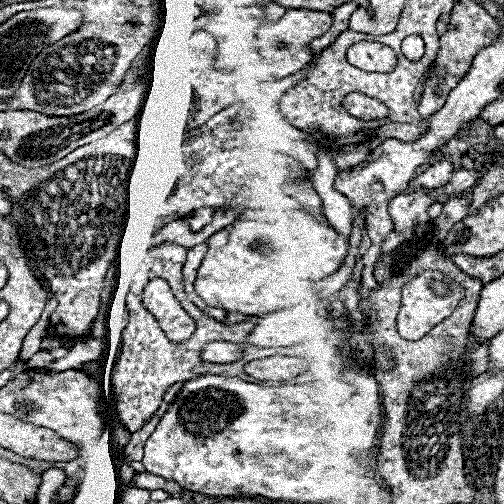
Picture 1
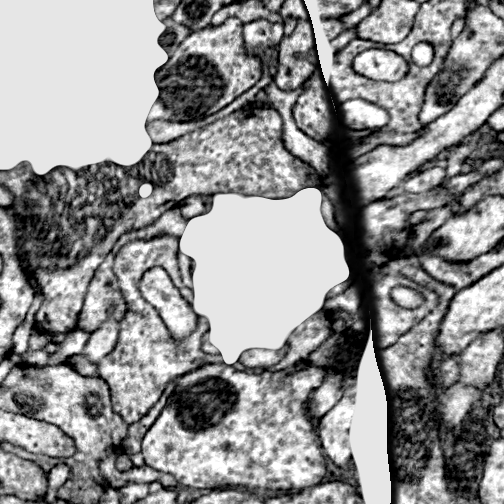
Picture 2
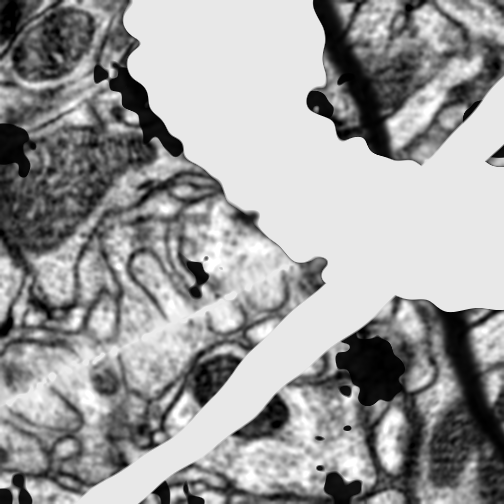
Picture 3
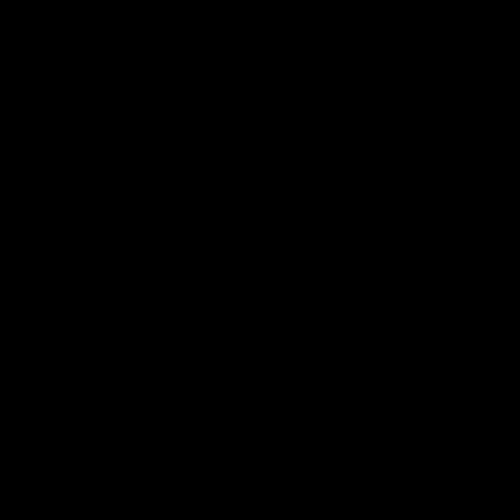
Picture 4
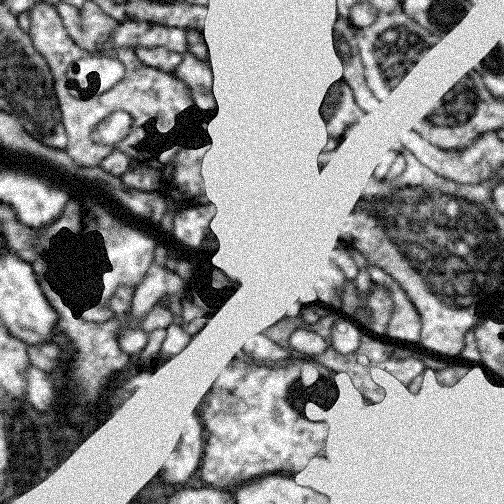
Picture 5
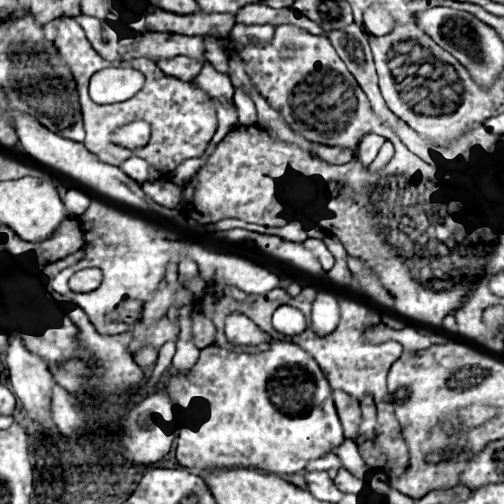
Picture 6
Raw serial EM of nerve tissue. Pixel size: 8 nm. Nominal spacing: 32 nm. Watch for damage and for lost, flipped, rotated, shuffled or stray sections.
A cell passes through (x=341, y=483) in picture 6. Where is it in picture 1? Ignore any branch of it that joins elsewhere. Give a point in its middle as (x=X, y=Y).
(x=133, y=498)

